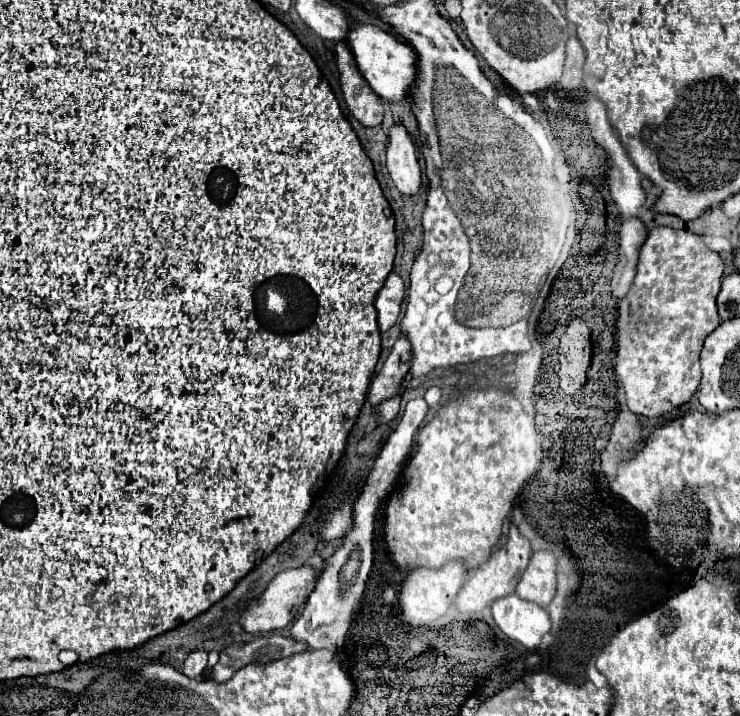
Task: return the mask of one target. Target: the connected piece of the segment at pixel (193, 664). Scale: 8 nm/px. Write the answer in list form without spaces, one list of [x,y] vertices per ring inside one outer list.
[[[194,650],[194,652],[190,652],[188,658],[184,660],[182,672],[184,672],[188,678],[196,678],[196,676],[200,676],[200,674],[206,670],[206,660],[208,660],[208,652],[206,652],[206,650]]]

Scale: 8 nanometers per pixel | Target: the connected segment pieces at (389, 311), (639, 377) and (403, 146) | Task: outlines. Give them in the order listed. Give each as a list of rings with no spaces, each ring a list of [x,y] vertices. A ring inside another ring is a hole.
[[[390,274],[382,286],[382,290],[376,296],[376,312],[378,312],[378,328],[380,332],[386,332],[388,328],[394,326],[398,314],[400,314],[400,304],[404,298],[404,282],[398,274]]]
[[[666,226],[654,228],[640,248],[640,260],[636,266],[636,278],[628,294],[618,302],[618,322],[616,322],[616,358],[614,369],[617,382],[625,390],[628,408],[638,416],[662,416],[682,404],[686,404],[698,388],[700,382],[700,352],[706,334],[718,328],[718,308],[716,296],[720,292],[724,262],[718,252],[710,250],[702,236],[674,230]],[[672,262],[682,262],[674,268]]]
[[[396,122],[388,130],[388,148],[386,148],[386,168],[394,186],[402,194],[416,194],[420,188],[420,166],[414,154],[414,144],[406,128]]]

